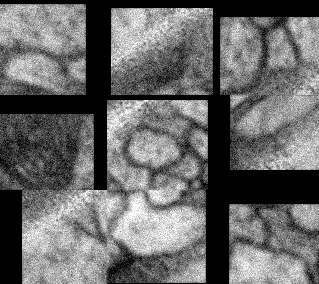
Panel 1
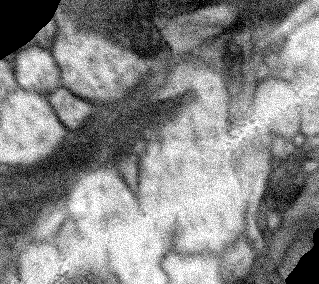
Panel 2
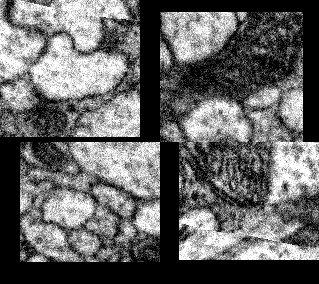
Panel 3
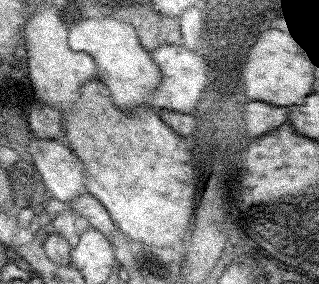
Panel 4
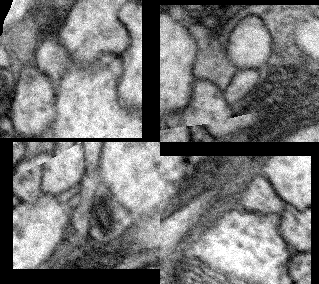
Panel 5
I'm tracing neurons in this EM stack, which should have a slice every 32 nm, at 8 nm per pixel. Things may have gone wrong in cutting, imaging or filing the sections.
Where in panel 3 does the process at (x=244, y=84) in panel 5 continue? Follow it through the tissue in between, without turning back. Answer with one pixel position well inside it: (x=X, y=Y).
(x=264, y=98)

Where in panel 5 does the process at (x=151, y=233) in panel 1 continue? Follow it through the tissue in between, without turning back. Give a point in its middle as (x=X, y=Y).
(x=90, y=28)

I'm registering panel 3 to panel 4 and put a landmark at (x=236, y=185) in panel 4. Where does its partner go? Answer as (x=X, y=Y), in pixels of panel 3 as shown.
(x=291, y=202)

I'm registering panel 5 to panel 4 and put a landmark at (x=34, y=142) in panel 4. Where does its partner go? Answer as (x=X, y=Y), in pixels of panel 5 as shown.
(x=30, y=65)

